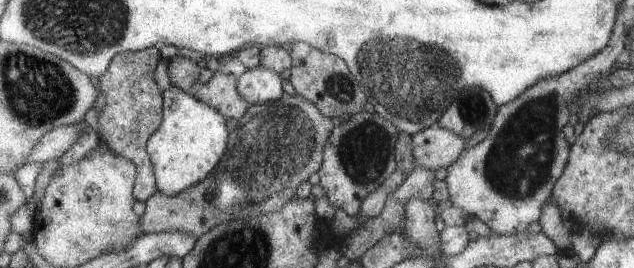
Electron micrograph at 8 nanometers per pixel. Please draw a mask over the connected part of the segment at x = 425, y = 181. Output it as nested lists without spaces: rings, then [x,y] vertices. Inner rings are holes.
[[[415,165],[409,176],[405,177],[403,183],[390,193],[391,196],[403,206],[409,200],[409,196],[415,196],[415,198],[421,198],[421,200],[431,200],[432,183],[435,180],[434,171],[431,168]]]

